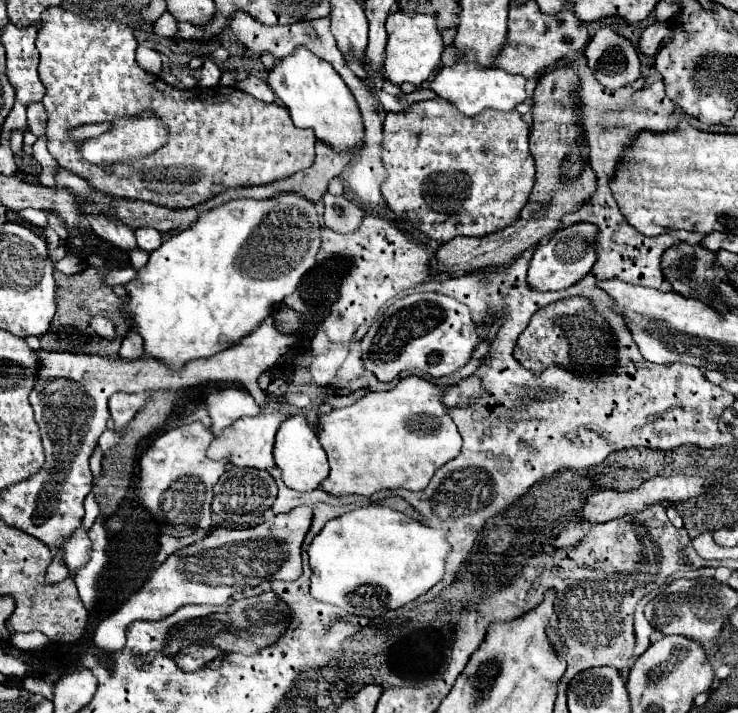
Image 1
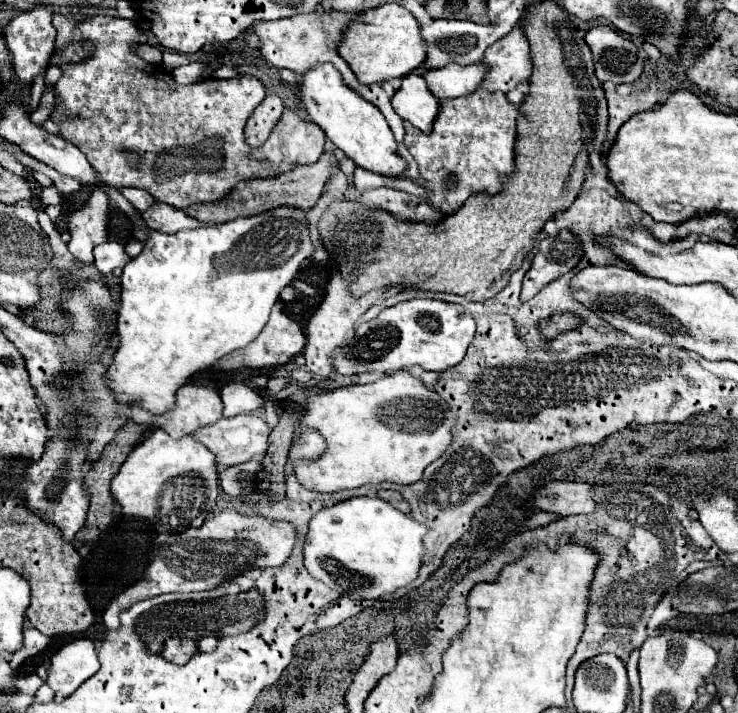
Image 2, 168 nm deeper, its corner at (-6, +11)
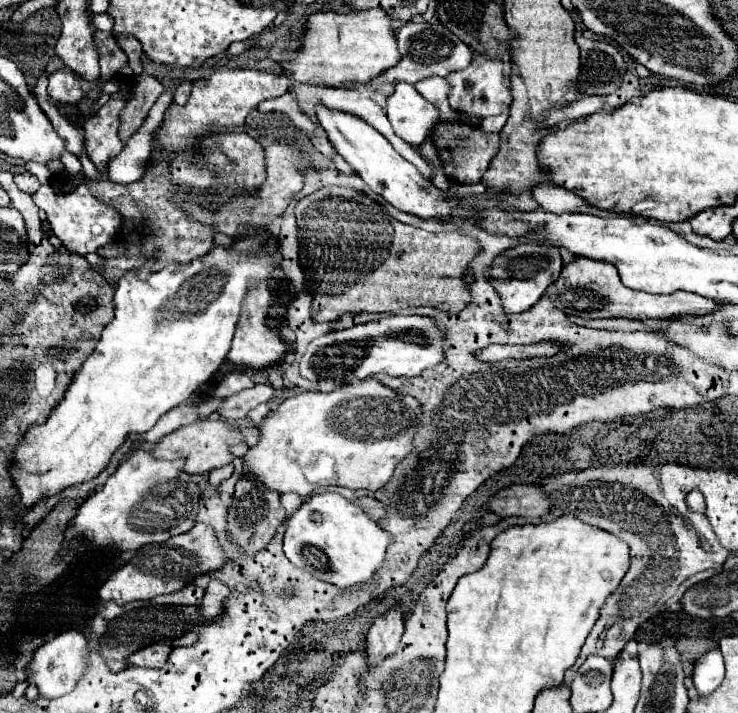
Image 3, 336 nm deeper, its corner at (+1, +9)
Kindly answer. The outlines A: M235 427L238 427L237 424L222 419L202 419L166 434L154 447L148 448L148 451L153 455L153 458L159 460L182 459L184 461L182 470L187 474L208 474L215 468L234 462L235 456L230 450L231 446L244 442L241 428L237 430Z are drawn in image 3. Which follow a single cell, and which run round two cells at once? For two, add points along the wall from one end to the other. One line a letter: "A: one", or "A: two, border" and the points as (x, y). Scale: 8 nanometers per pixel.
A: one

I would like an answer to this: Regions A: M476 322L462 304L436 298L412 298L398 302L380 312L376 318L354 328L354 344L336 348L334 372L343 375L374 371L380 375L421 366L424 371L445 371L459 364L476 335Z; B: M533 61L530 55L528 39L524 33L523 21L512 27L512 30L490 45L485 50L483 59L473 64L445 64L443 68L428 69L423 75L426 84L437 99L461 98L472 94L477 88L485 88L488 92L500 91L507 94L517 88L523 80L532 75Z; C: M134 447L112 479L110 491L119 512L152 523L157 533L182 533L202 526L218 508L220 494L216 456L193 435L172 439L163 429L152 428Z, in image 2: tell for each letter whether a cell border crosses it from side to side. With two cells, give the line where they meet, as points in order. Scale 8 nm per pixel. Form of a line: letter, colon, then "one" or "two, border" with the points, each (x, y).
A: one
B: two, border (483, 59), (490, 66), (490, 69), (484, 76), (480, 84), (481, 87)
C: one

